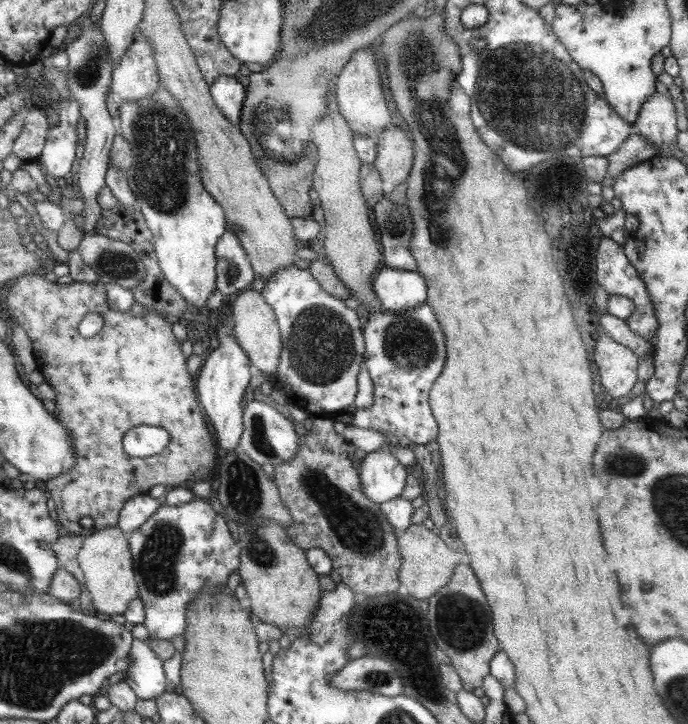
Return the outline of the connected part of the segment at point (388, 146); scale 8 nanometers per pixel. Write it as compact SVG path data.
M392 127L381 131L377 139L377 156L374 162L376 170L379 172L384 182L391 182L394 186L405 182L412 174L414 150L412 150L412 140L400 128Z

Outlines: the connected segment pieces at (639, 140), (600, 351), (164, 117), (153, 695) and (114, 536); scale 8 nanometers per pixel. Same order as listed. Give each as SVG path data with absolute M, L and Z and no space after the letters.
M634 132L630 135L630 138L626 139L626 142L622 143L620 150L614 151L614 154L608 155L608 171L606 171L606 177L602 179L602 185L610 184L613 186L614 178L634 166L634 164L640 164L640 162L652 158L656 154L656 148L654 144L650 144L644 136L640 136Z
M601 331L594 347L594 360L606 398L619 400L628 397L638 382L638 359L630 348L614 342L609 334Z
M159 83L157 91L140 102L122 102L119 110L120 135L128 140L134 153L134 161L126 177L130 190L136 196L139 211L154 235L158 265L166 280L184 296L186 302L196 308L204 308L206 300L217 288L216 248L218 240L228 230L228 224L222 206L208 193L201 180L200 152L193 127L181 108L181 102L169 92L166 84Z
M133 638L130 666L124 680L140 700L155 700L168 691L170 682L166 679L163 664L164 661L150 648L150 639Z
M107 527L90 537L78 553L81 569L85 573L85 586L92 595L94 607L104 614L124 614L129 603L140 596L140 586L137 584L136 564L130 556L128 540L124 532L117 527Z

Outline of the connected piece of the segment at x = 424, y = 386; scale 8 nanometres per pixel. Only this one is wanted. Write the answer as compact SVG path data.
M424 302L416 308L408 308L402 312L390 310L372 310L366 312L366 370L370 373L374 388L374 403L368 409L355 409L352 412L354 427L378 431L384 436L394 434L404 443L414 442L414 445L425 445L436 441L440 425L433 415L430 405L430 391L434 383L443 374L446 364L445 332L441 322L434 312L433 306Z

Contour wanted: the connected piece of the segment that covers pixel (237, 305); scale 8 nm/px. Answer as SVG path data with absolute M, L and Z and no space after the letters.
M249 287L238 293L236 300L231 306L233 310L232 323L234 324L234 333L242 348L249 355L250 360L253 361L254 368L264 372L267 380L272 386L275 386L280 365L278 358L280 358L280 350L282 350L282 342L280 342L280 331L276 324L276 317L274 316L273 307L265 300L262 293L254 291Z

